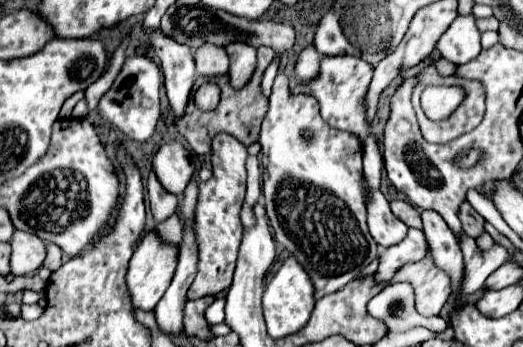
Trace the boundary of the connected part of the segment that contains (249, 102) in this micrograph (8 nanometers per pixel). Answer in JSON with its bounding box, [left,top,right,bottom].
[175,47,277,155]

